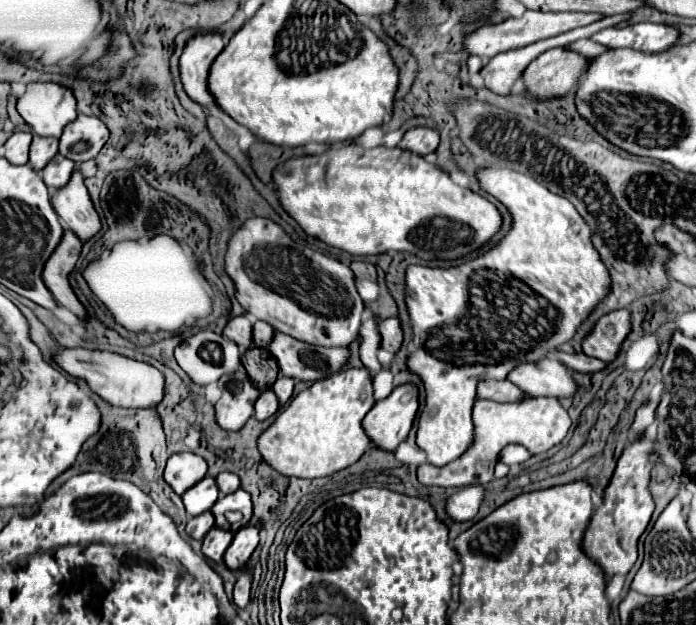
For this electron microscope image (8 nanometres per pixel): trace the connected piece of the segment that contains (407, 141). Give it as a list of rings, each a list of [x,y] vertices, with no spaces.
[[[417,126],[417,128],[409,128],[397,146],[403,150],[411,150],[415,154],[425,156],[425,154],[433,152],[437,148],[437,144],[439,144],[437,130],[427,128],[427,126]]]

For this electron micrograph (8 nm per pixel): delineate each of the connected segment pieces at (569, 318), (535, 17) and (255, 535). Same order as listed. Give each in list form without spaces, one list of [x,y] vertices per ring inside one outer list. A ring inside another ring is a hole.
[[[487,166],[487,168],[479,168],[475,172],[479,188],[483,192],[487,192],[489,196],[493,196],[495,200],[499,200],[511,214],[511,230],[497,242],[497,246],[485,254],[481,254],[479,258],[465,262],[461,266],[455,268],[427,268],[427,266],[409,266],[407,274],[405,274],[405,282],[407,282],[407,298],[405,298],[405,306],[407,306],[407,314],[411,320],[411,342],[415,344],[415,352],[411,352],[407,356],[407,368],[409,372],[417,374],[423,382],[425,388],[425,406],[419,414],[419,428],[417,428],[417,446],[427,454],[427,462],[435,464],[435,466],[445,466],[451,460],[459,458],[473,442],[473,424],[471,424],[471,408],[473,402],[477,398],[477,382],[485,380],[485,378],[497,378],[503,380],[507,378],[507,374],[511,372],[511,368],[515,368],[521,362],[537,362],[541,358],[545,358],[545,354],[557,350],[561,344],[565,344],[567,340],[573,338],[575,328],[589,316],[589,312],[595,308],[595,304],[605,298],[611,292],[611,280],[607,274],[605,264],[601,262],[597,250],[591,244],[591,232],[589,226],[583,222],[583,218],[579,216],[579,212],[575,210],[575,206],[567,200],[561,198],[553,192],[547,192],[545,186],[541,186],[537,180],[533,180],[531,176],[525,176],[521,172],[515,172],[511,168],[497,168],[497,166]],[[527,284],[531,290],[519,290],[519,286]]]
[[[527,10],[523,16],[519,18],[509,18],[501,24],[483,24],[479,26],[479,30],[475,30],[473,34],[469,34],[465,38],[465,50],[469,54],[477,54],[477,56],[495,56],[499,52],[507,52],[507,50],[515,50],[515,48],[521,48],[521,46],[527,46],[531,42],[537,42],[537,40],[543,40],[543,38],[551,38],[551,36],[557,36],[557,34],[563,34],[563,32],[569,32],[573,28],[579,28],[579,26],[587,26],[587,24],[593,24],[597,20],[601,20],[603,14],[581,14],[581,12],[533,12],[533,10]]]
[[[249,524],[235,534],[231,546],[225,552],[225,564],[231,570],[237,572],[247,564],[247,560],[251,558],[253,550],[259,544],[259,532],[261,532],[261,524]]]

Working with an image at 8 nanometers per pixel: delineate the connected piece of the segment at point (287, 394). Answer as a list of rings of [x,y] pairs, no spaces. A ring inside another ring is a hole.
[[[279,374],[277,382],[273,384],[273,390],[275,390],[275,394],[277,394],[277,398],[279,398],[281,404],[285,404],[285,402],[291,398],[291,394],[293,394],[293,384],[295,384],[295,382],[293,382],[291,378]]]

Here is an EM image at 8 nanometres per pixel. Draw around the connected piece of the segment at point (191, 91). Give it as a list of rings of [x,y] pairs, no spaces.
[[[219,32],[195,34],[187,40],[179,58],[179,74],[185,92],[191,100],[203,106],[215,106],[213,96],[207,92],[207,74],[213,60],[221,54],[225,42]]]

